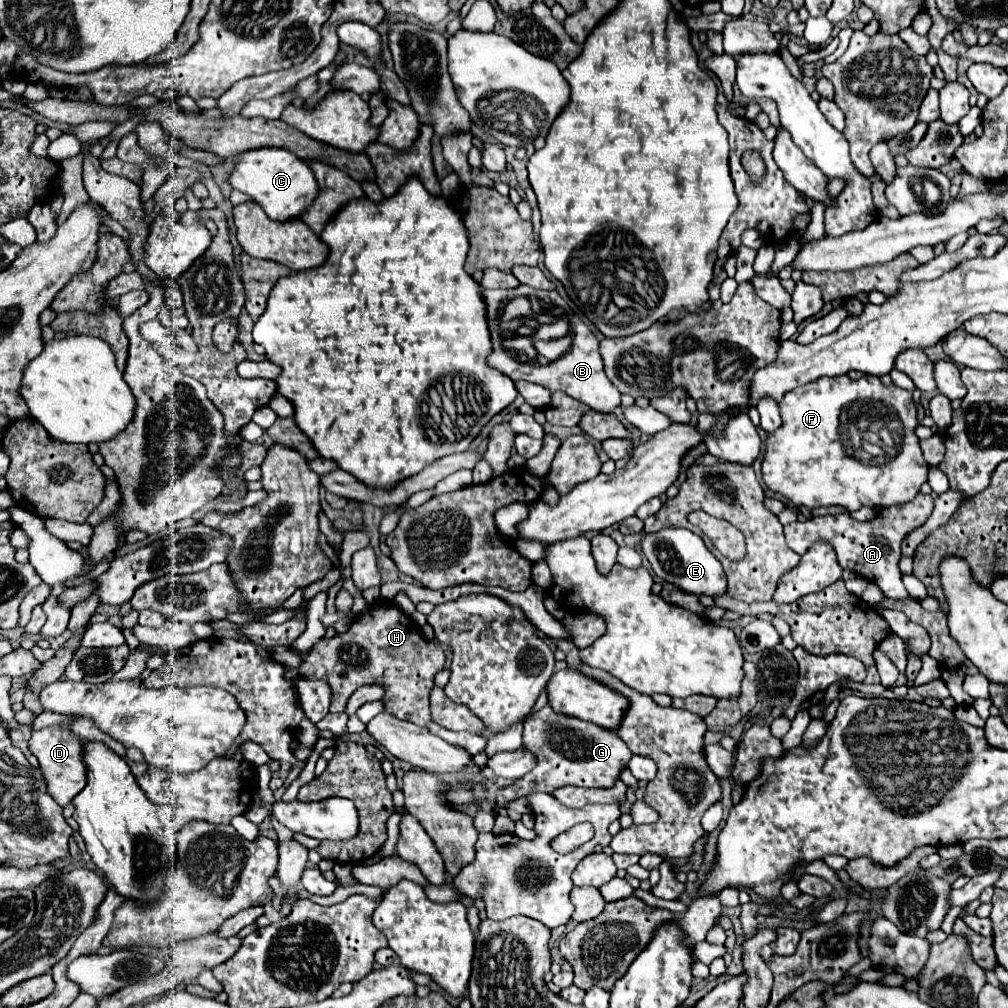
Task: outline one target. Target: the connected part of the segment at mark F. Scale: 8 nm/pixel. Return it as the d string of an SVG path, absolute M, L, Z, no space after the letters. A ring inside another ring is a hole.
M863 375L861 379L819 377L807 385L801 385L785 393L779 403L783 425L775 435L767 435L767 453L761 465L765 485L791 505L805 505L807 509L841 505L849 513L861 507L891 507L911 501L921 485L927 481L929 465L923 459L919 437L915 435L917 405L911 393L895 385L883 385L875 375ZM879 401L891 407L901 421L905 437L897 437L897 455L873 457L863 449L853 449L847 441L847 433L841 433L841 411L855 403Z

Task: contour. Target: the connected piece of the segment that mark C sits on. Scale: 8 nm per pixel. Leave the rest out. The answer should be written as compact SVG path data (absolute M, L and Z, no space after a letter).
M263 147L263 151L249 151L241 155L235 171L229 177L233 189L247 193L255 203L263 207L263 211L273 221L289 221L299 219L319 195L319 185L311 167L293 157L291 151L277 151L277 147Z

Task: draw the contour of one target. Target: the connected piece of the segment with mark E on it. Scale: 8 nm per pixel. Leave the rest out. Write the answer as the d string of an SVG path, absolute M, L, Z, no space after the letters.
M665 529L659 533L645 533L643 541L643 555L651 563L655 575L663 581L673 583L677 589L693 595L709 595L719 597L727 591L727 579L721 563L709 553L703 539L689 529Z

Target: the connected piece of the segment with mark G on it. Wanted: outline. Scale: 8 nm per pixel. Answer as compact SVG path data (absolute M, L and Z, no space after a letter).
M549 705L535 711L525 721L523 747L535 755L537 763L529 775L523 775L521 779L497 791L497 805L501 807L507 807L511 801L527 797L537 791L551 795L555 789L565 785L603 787L603 789L613 787L621 771L627 767L629 759L633 757L625 741L615 731L609 731L589 721L581 721L577 717L565 717L561 713L555 713Z

